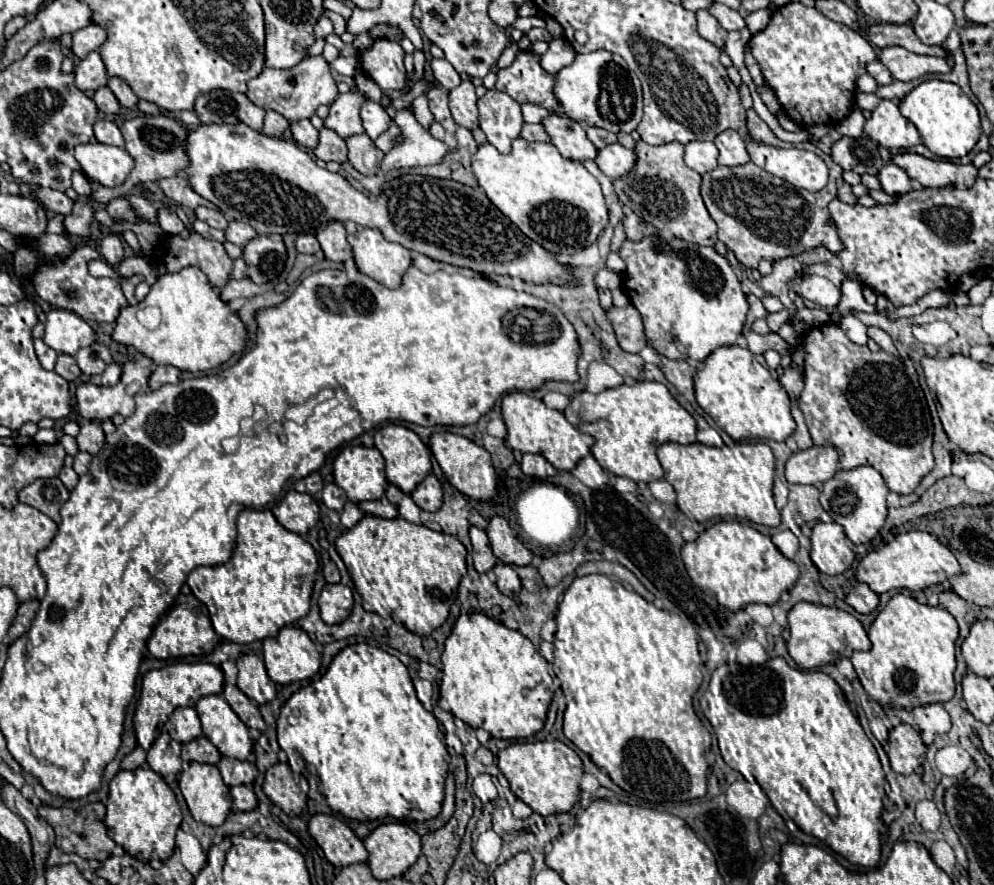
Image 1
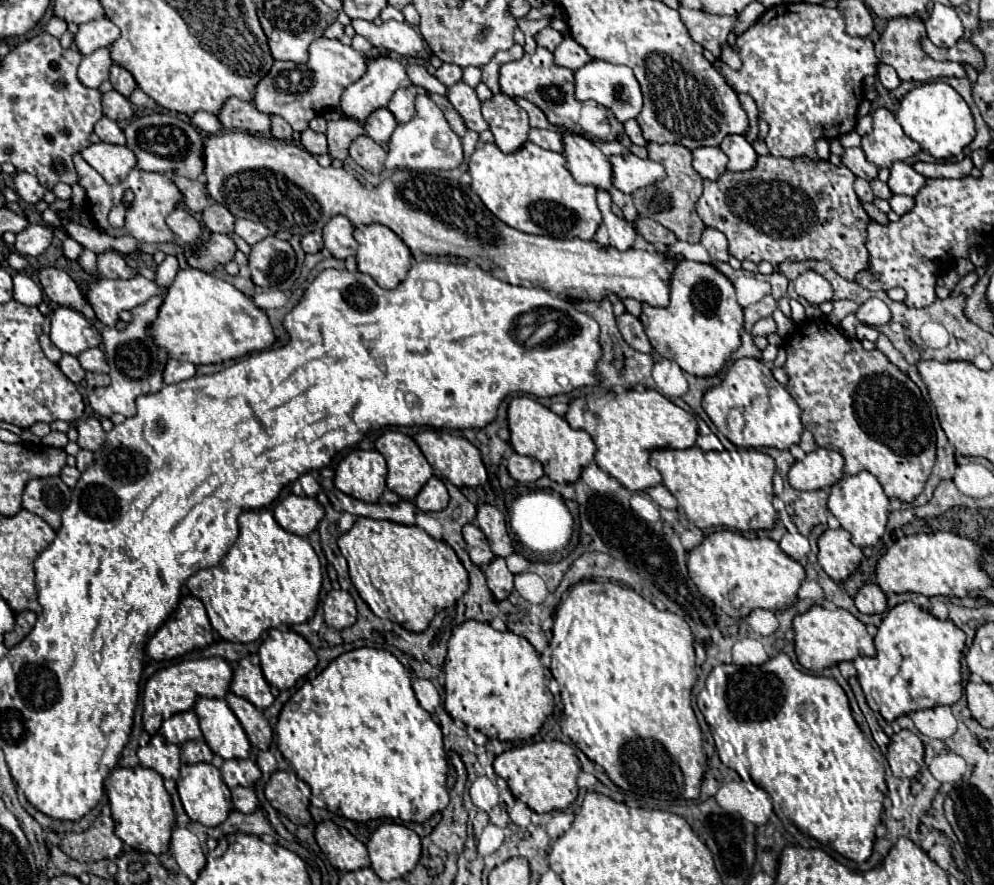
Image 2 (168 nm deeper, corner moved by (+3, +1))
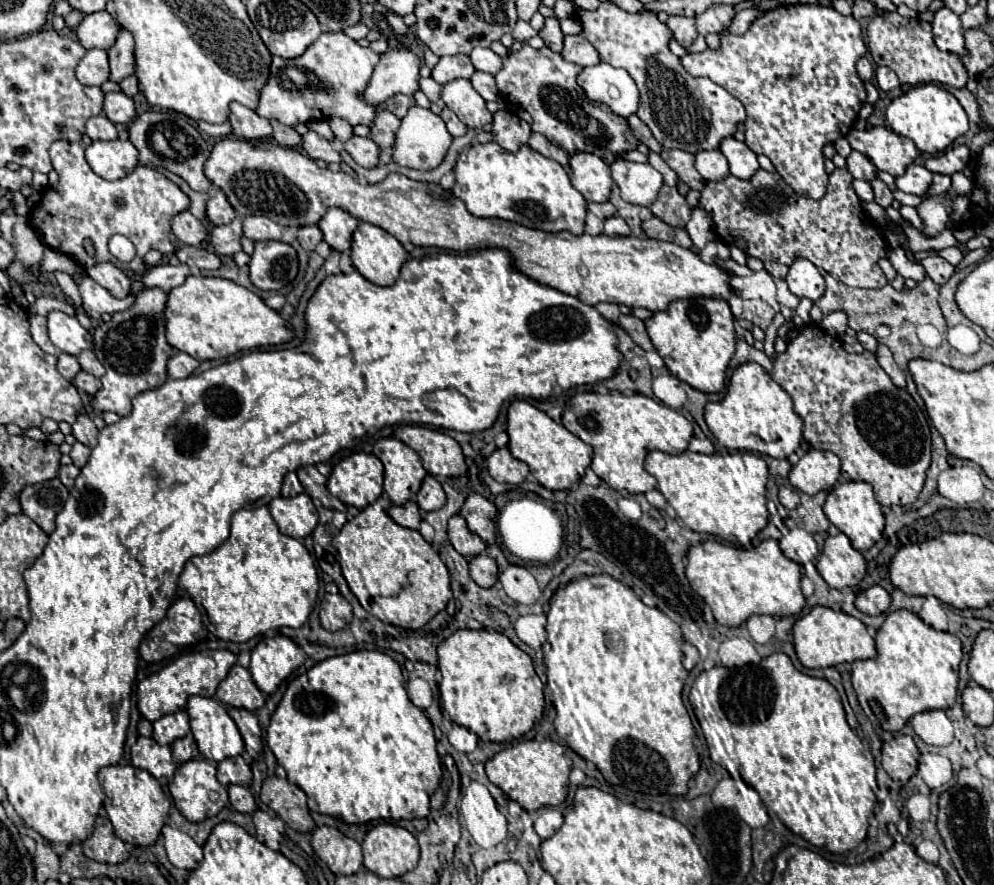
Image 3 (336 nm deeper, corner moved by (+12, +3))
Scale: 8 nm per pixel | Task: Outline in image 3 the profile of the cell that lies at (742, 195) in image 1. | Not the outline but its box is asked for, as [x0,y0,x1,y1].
[696,169,888,289]

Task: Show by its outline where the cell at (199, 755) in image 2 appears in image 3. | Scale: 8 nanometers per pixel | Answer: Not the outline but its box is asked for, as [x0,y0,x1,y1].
[170,733,200,763]

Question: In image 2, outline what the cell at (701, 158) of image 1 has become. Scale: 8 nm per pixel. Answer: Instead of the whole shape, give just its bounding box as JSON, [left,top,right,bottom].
[693,147,727,179]

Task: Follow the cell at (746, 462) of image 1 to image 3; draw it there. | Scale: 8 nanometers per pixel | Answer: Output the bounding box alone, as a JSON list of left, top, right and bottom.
[644,451,770,547]

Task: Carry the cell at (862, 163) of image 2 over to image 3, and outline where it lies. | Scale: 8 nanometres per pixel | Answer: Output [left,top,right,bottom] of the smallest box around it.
[846,151,876,181]

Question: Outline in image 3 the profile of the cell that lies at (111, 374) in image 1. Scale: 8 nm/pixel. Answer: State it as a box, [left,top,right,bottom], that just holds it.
[74,371,100,395]

